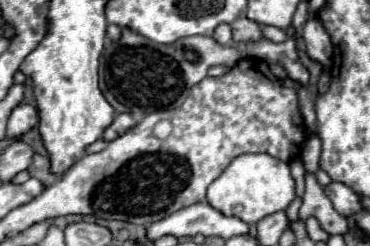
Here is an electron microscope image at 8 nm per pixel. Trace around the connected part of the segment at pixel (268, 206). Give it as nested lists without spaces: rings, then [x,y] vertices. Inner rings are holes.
[[[247,153],[235,157],[229,167],[207,189],[207,201],[211,207],[229,217],[239,217],[245,223],[257,223],[263,217],[283,211],[295,199],[295,181],[289,173],[289,165],[269,157],[265,153]]]

